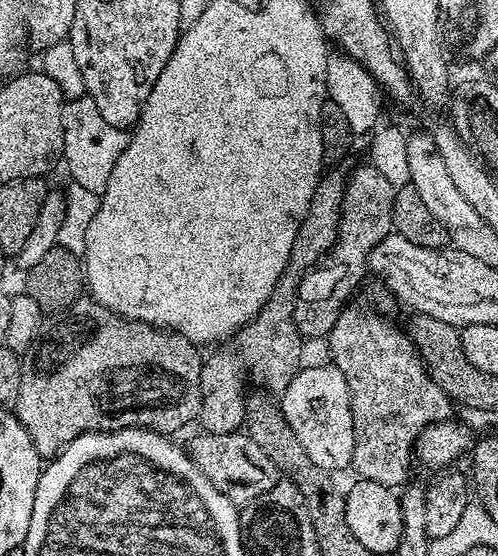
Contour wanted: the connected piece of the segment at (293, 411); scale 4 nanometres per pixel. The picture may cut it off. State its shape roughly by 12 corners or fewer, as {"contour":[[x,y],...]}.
{"contour":[[301,367],[278,403],[320,468],[351,465],[342,370]]}

